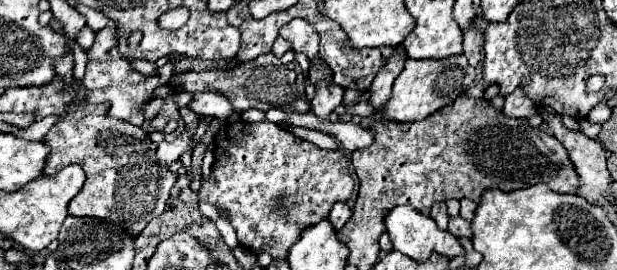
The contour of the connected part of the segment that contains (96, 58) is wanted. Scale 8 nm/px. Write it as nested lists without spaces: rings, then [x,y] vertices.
[[[110,20],[108,26],[102,28],[96,34],[94,46],[86,52],[88,54],[88,64],[86,64],[86,72],[82,82],[84,82],[84,87],[87,90],[105,87],[88,92],[86,98],[94,104],[110,102],[110,116],[120,118],[120,120],[128,120],[130,116],[144,112],[146,104],[150,102],[150,94],[144,96],[144,90],[146,88],[156,88],[158,86],[158,76],[142,76],[140,72],[130,68],[128,60],[122,58],[120,52],[118,52],[118,40],[114,38],[114,28],[116,28],[116,24]]]

